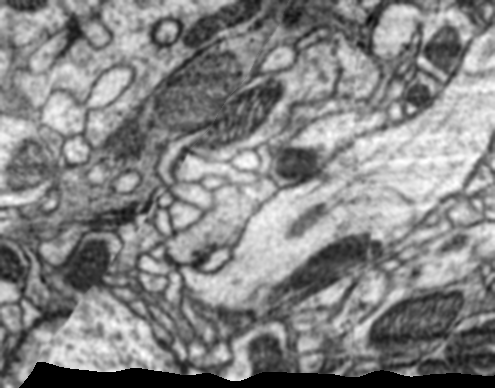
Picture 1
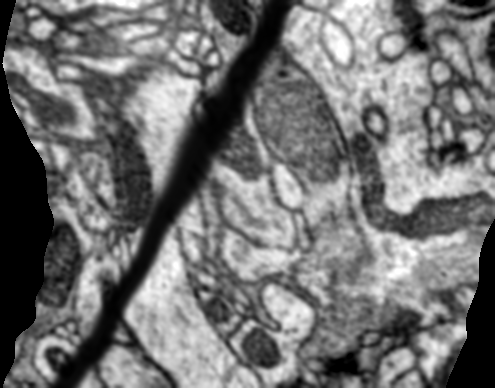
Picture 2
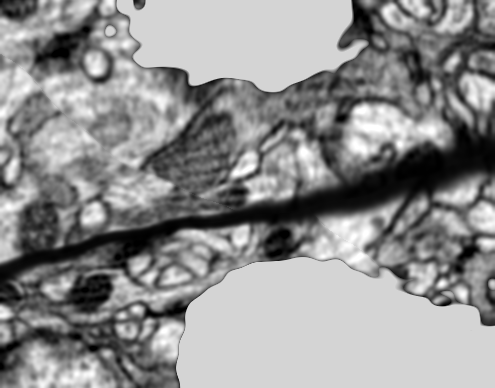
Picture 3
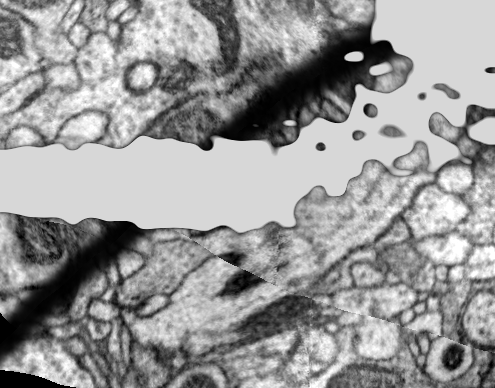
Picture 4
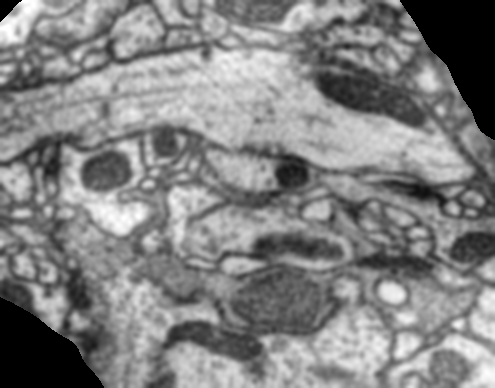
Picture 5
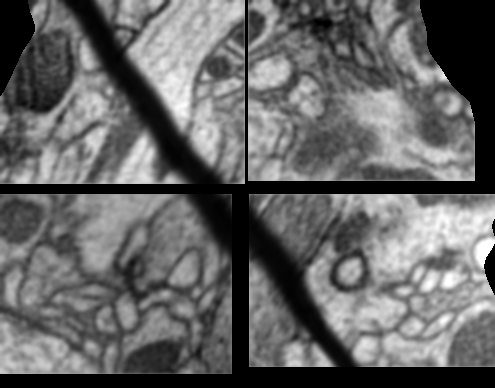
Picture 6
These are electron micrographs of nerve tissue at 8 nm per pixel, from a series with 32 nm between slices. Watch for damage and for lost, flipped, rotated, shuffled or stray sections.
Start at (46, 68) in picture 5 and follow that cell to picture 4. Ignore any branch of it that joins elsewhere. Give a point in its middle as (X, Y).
(469, 148)

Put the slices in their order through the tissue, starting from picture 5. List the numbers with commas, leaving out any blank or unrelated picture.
5, 3, 2, 1, 4, 6

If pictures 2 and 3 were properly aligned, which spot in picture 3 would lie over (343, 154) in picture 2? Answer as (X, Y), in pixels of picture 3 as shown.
(211, 108)

